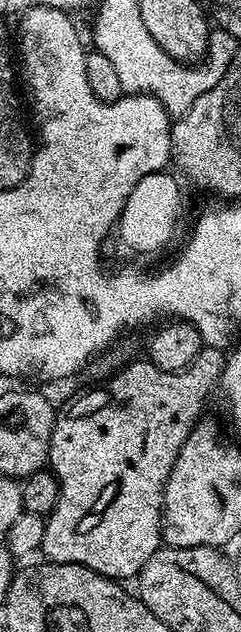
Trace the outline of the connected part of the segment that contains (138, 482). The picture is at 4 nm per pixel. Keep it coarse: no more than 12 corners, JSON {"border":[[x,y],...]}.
{"border":[[205,346],[59,405],[40,552],[131,581],[217,391]]}

